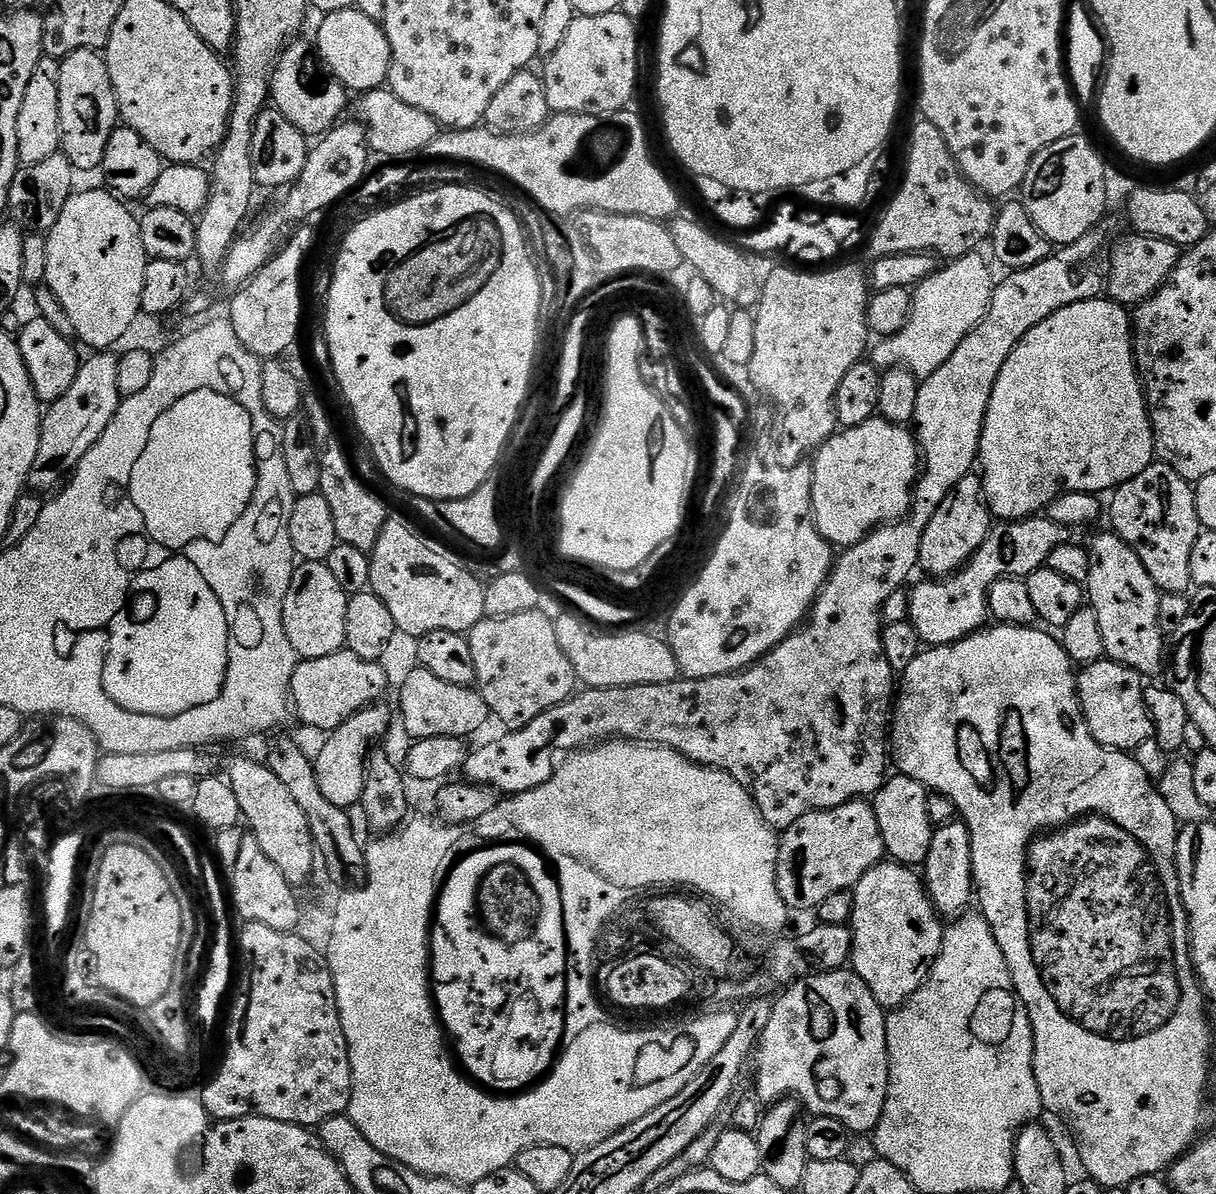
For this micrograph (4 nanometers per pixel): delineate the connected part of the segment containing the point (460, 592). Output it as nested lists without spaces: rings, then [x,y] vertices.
[[[389,515],[388,520],[382,526],[382,534],[378,536],[378,542],[372,547],[370,553],[370,590],[390,609],[397,629],[411,638],[419,638],[430,634],[434,630],[450,630],[451,632],[468,631],[484,615],[484,589],[462,566],[452,563],[439,547],[431,548],[428,540],[422,533],[416,532],[416,528],[404,516]]]

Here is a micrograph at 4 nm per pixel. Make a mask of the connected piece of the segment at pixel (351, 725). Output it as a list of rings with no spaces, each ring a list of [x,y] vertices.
[[[377,702],[327,733],[325,740],[328,741],[321,746],[320,753],[315,753],[314,763],[318,774],[318,786],[324,797],[329,802],[334,802],[334,806],[352,810],[359,805],[368,778],[368,758],[374,748],[372,743],[379,736],[387,734],[388,727],[392,724],[392,716],[394,720],[393,709],[391,712],[384,702]]]

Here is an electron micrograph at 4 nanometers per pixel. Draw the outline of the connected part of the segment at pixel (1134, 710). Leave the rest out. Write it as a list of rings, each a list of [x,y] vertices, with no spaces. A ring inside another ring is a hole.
[[[1107,658],[1079,669],[1076,693],[1080,695],[1080,708],[1090,734],[1102,747],[1131,753],[1143,740],[1153,739],[1152,718],[1144,701],[1146,684],[1140,680],[1141,673]]]

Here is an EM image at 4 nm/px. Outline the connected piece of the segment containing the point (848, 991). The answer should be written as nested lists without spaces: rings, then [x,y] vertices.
[[[851,970],[808,974],[805,980],[797,979],[787,987],[780,997],[775,997],[770,1022],[766,1022],[766,1030],[762,1030],[760,1043],[754,1051],[755,1099],[771,1106],[778,1100],[795,1098],[805,1113],[838,1118],[838,1122],[853,1134],[875,1132],[886,1106],[890,1082],[886,1009],[877,1002],[874,994],[870,994],[870,986]]]

